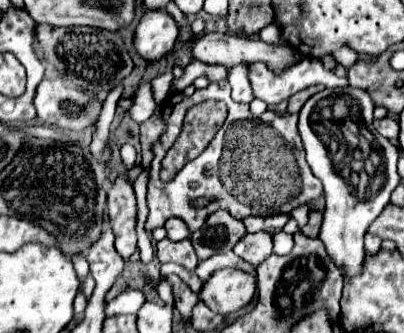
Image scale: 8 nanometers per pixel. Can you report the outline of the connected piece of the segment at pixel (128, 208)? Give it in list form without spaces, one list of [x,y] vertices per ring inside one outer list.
[[[119,173],[107,193],[109,225],[115,235],[115,249],[127,261],[137,251],[137,197],[127,173]]]

